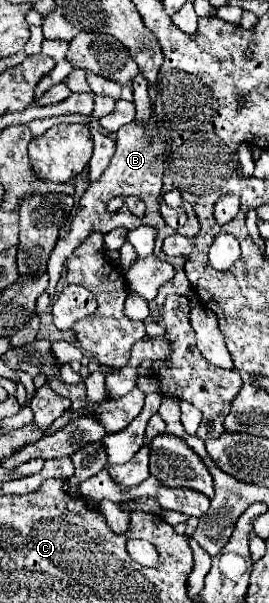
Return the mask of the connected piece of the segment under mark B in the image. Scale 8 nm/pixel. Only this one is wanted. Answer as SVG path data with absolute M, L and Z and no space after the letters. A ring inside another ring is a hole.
M151 109L151 119L147 125L141 125L141 123L129 123L129 125L123 125L117 133L115 133L115 155L109 163L109 167L103 171L103 175L95 181L95 183L89 183L87 191L81 195L81 201L77 205L77 211L75 211L75 217L71 221L71 227L69 227L69 233L65 237L61 237L49 257L49 263L47 263L47 275L49 275L49 285L45 289L45 293L41 297L37 297L37 305L35 305L35 313L41 315L49 305L51 305L51 297L55 297L55 287L59 283L59 277L61 277L61 271L63 271L63 263L67 261L67 257L77 249L77 245L81 245L81 241L85 241L85 237L89 233L95 233L95 231L101 231L101 233L108 233L113 229L124 227L128 230L135 229L140 225L151 225L157 229L157 237L155 237L155 255L163 261L169 261L177 275L175 279L171 279L169 283L165 283L157 297L155 297L155 303L161 307L167 299L167 295L171 293L177 293L177 295L191 295L191 285L185 277L185 271L183 271L183 265L185 265L185 257L169 257L161 251L161 243L165 237L169 235L185 235L185 237L197 237L199 233L199 221L197 221L196 214L192 206L185 201L183 203L183 209L187 212L187 222L183 227L179 229L171 229L165 225L165 221L161 219L159 215L159 203L157 203L157 197L161 195L161 177L163 177L163 153L165 153L165 139L161 139L159 135L159 127L157 127L157 115L155 111ZM117 195L137 195L139 199L143 199L146 205L145 217L142 219L133 216L128 210L120 210L116 213L109 212L107 210L107 201L117 197Z

